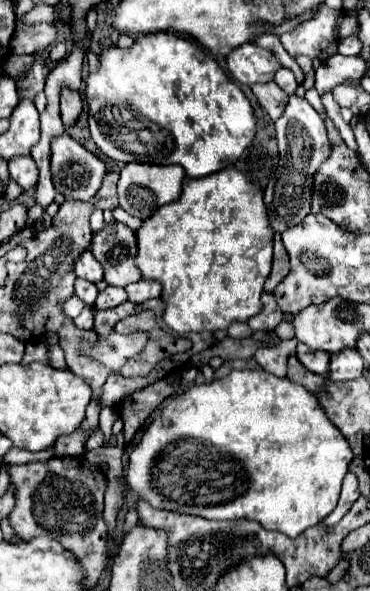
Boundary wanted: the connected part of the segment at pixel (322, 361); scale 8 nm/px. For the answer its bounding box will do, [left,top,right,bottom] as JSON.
[296,342,328,374]

